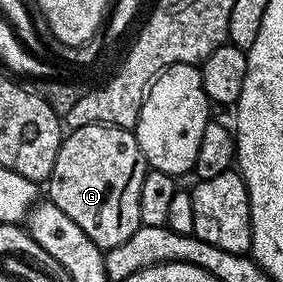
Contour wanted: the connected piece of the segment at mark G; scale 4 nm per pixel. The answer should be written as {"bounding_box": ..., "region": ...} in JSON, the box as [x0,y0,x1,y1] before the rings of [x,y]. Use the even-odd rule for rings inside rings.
{"bounding_box":[45,124,148,251],"region":[[[119,124],[86,125],[70,130],[60,143],[53,171],[45,182],[46,196],[53,203],[57,203],[57,207],[61,207],[61,211],[65,211],[65,215],[69,215],[69,219],[73,219],[73,223],[77,223],[77,227],[81,227],[81,231],[89,235],[89,239],[93,239],[98,249],[106,251],[125,243],[125,239],[129,239],[129,235],[133,235],[133,231],[139,229],[141,183],[148,168],[147,160],[144,159],[132,130],[122,129]]]}

